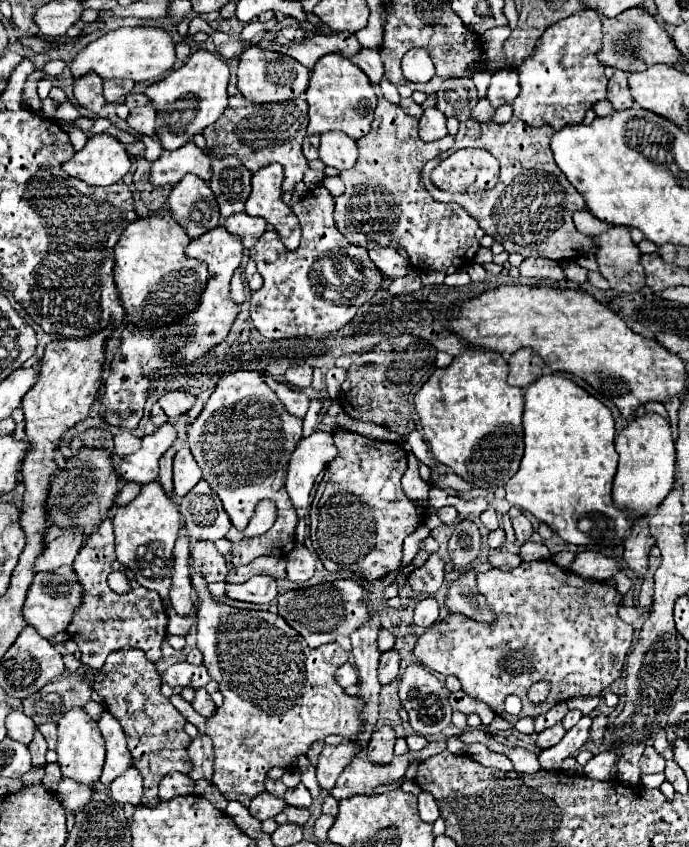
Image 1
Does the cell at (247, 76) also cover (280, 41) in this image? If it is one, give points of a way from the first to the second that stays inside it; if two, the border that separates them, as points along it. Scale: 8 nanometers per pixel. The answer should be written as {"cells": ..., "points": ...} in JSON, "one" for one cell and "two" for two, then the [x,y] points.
{"cells":"two","points":[[255,42],[262,49],[269,49],[289,55],[311,70]]}

